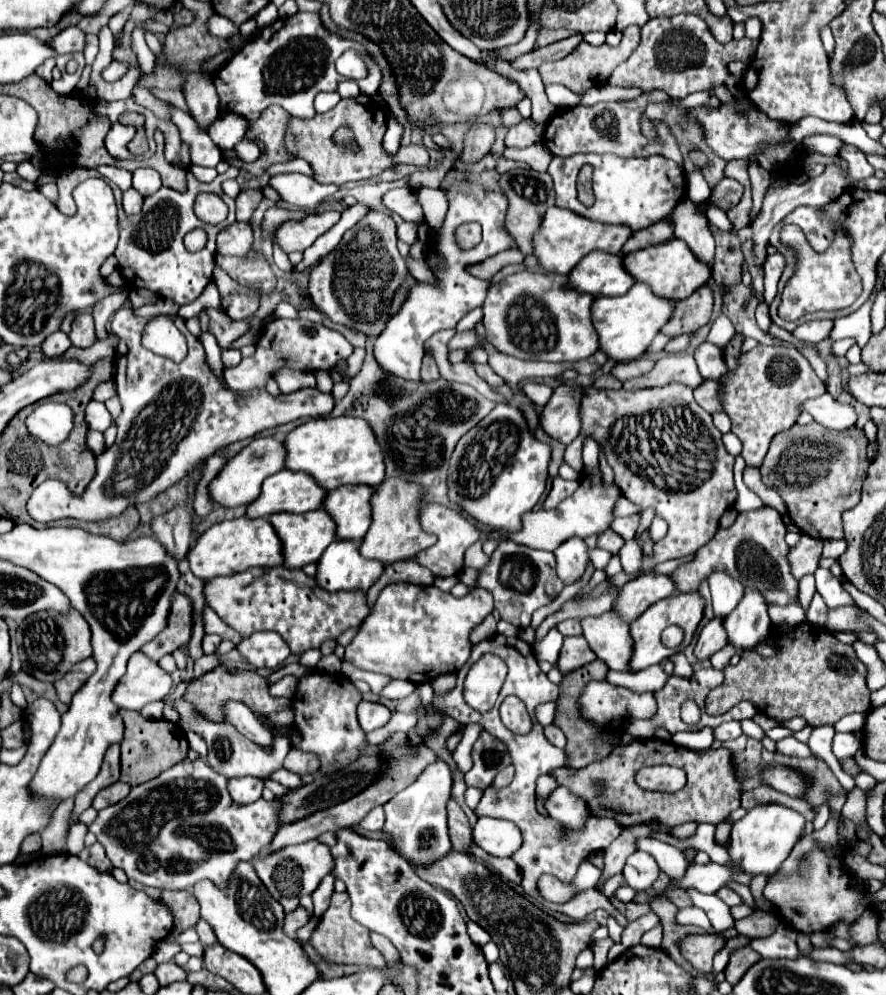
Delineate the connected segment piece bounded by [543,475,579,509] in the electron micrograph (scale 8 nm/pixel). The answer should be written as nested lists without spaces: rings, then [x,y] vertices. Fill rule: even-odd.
[[[559,475],[553,477],[553,487],[551,487],[551,491],[549,491],[549,495],[547,495],[545,503],[543,503],[543,509],[557,507],[563,499],[567,499],[569,495],[573,495],[573,491],[577,489],[577,485],[579,485],[579,481],[567,481],[567,479],[559,477]]]

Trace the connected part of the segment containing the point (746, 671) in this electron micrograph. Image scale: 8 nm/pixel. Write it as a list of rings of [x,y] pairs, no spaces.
[[[801,623],[795,627],[775,627],[773,635],[767,637],[767,643],[777,647],[777,655],[775,657],[759,657],[757,653],[753,653],[753,649],[743,651],[741,661],[737,665],[727,665],[723,669],[725,673],[725,681],[723,685],[719,685],[717,689],[713,689],[707,695],[705,701],[705,711],[711,717],[719,717],[723,713],[727,713],[731,707],[735,707],[739,701],[753,701],[761,713],[779,719],[779,721],[787,721],[791,717],[803,717],[807,723],[811,725],[833,725],[837,723],[843,715],[847,713],[863,713],[869,709],[869,689],[867,689],[867,667],[855,657],[855,651],[851,645],[839,643],[831,631],[823,629],[823,627],[815,627],[811,623]]]

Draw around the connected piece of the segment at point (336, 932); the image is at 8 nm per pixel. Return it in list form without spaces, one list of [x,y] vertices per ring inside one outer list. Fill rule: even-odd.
[[[343,891],[343,893],[333,893],[333,897],[331,897],[331,905],[329,905],[329,909],[321,915],[321,919],[319,919],[319,925],[317,925],[317,929],[311,933],[311,937],[309,937],[309,941],[301,941],[301,939],[297,939],[299,943],[301,943],[301,947],[305,945],[305,943],[309,943],[325,961],[329,961],[329,963],[345,963],[345,965],[365,965],[365,967],[373,967],[373,969],[383,969],[383,965],[385,965],[385,959],[383,959],[383,955],[371,945],[371,939],[369,939],[369,929],[367,927],[363,927],[363,925],[359,925],[353,917],[351,917],[350,913],[351,909],[351,899],[347,897],[347,891]]]

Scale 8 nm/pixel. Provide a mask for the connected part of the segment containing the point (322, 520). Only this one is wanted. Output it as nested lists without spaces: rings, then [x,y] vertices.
[[[321,509],[301,513],[301,515],[291,515],[291,513],[275,513],[269,517],[269,523],[273,525],[277,537],[281,539],[283,545],[283,567],[287,569],[301,569],[307,563],[317,563],[325,547],[335,539],[335,525],[327,513]]]

